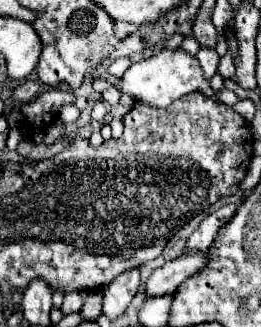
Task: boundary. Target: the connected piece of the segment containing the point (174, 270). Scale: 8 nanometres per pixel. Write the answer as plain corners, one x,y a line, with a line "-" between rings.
192,252
182,254
176,260
166,262
164,266
156,268
152,276
146,282
144,296
156,298
156,296
168,296
176,292
176,286
180,286
188,276
198,272
206,262
206,252

